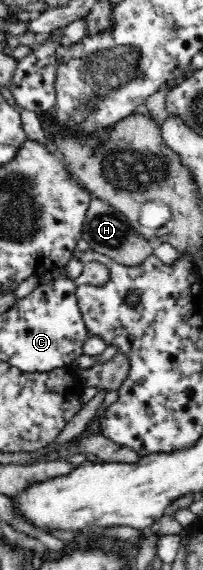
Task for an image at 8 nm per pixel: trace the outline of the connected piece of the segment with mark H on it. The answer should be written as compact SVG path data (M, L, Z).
M93 196L89 202L81 238L88 242L89 250L109 256L112 260L126 266L140 264L147 256L153 254L153 240L144 238L136 232L119 210L96 196Z

